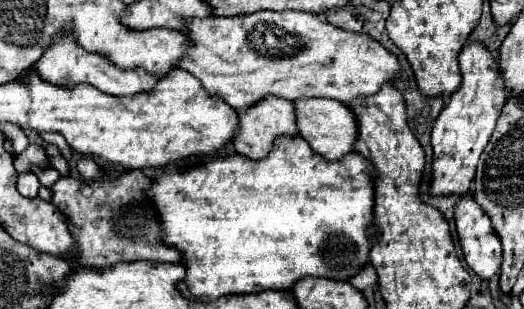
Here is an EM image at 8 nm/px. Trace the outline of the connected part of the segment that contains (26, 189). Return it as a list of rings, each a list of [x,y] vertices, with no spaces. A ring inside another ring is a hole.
[[[25,173],[25,175],[21,175],[19,181],[17,181],[19,193],[21,193],[23,197],[27,197],[27,199],[35,199],[37,193],[39,193],[39,187],[41,187],[41,185],[39,185],[39,179],[37,179],[35,173]]]

